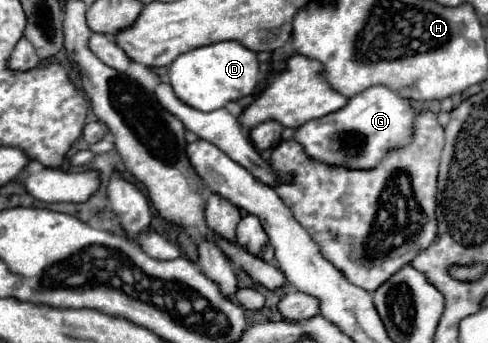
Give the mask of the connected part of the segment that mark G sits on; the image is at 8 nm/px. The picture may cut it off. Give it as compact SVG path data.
M375 85L351 97L349 105L343 109L301 125L295 131L293 139L311 159L323 161L325 165L345 169L373 169L387 153L401 149L413 141L417 117L419 109L415 109L409 99L399 97L385 85Z

